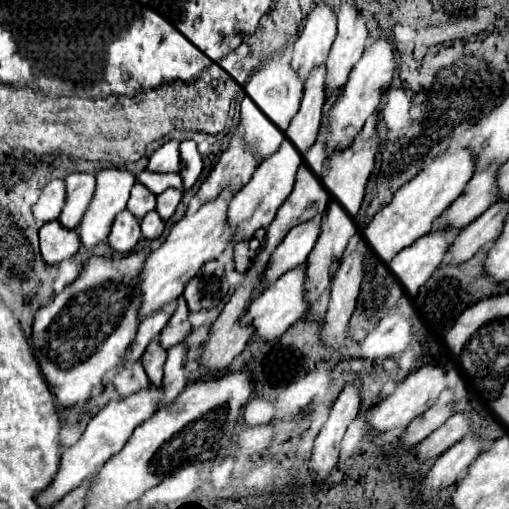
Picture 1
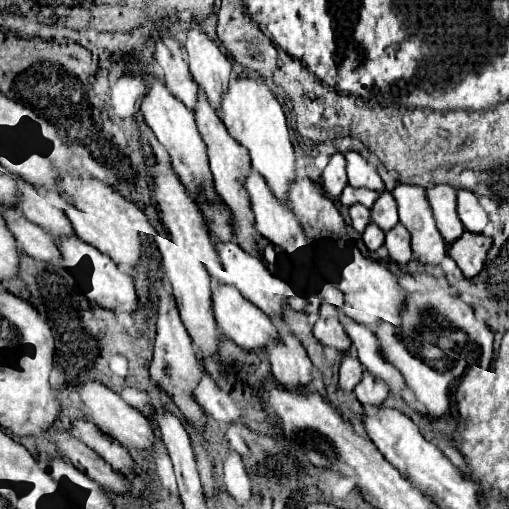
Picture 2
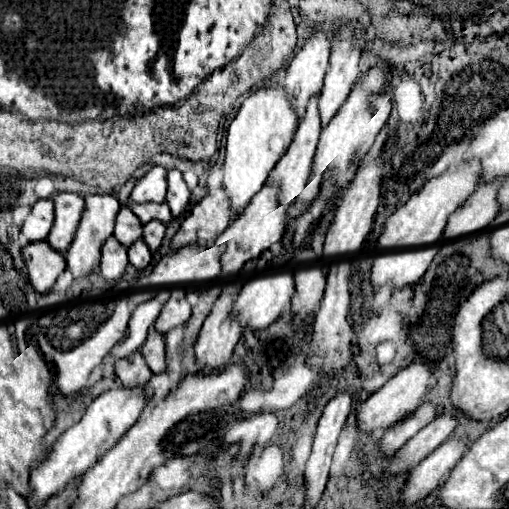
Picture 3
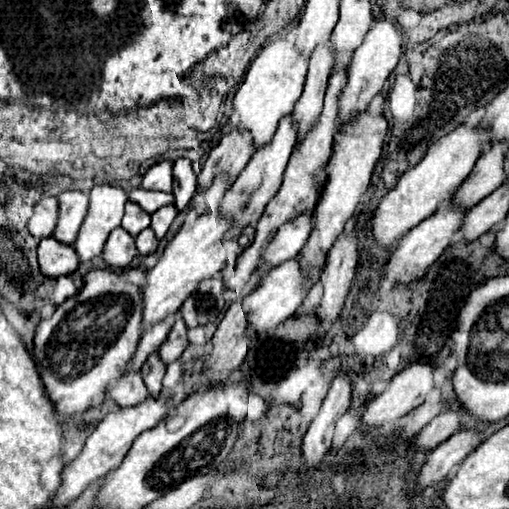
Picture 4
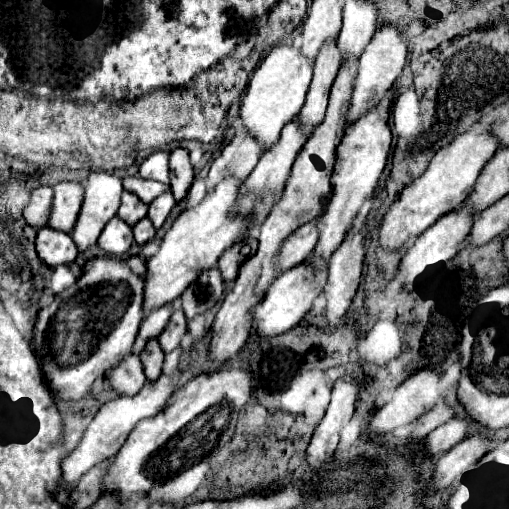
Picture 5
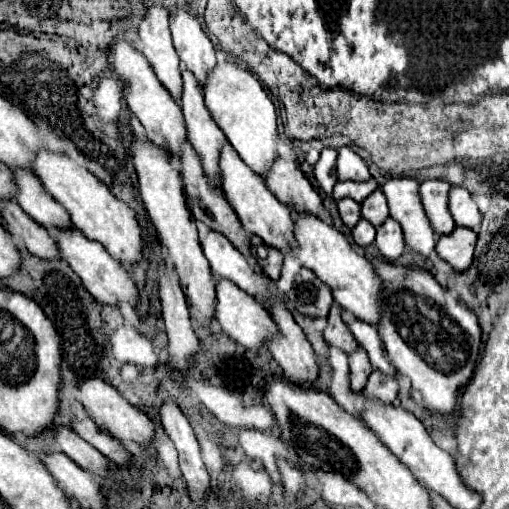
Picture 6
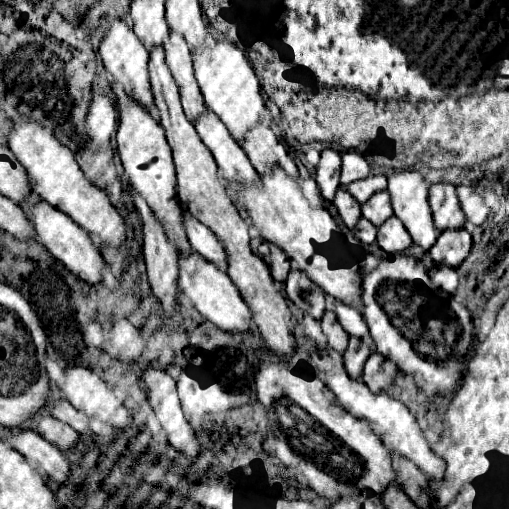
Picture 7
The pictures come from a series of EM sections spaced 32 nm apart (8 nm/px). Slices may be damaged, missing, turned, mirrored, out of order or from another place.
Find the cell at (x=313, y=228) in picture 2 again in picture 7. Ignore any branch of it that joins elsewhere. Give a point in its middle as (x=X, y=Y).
(x=262, y=149)

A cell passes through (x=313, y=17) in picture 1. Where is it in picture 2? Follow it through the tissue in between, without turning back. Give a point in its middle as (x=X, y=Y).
(x=209, y=70)

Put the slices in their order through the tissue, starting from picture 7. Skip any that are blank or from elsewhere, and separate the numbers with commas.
7, 5, 4, 1, 6, 3, 2

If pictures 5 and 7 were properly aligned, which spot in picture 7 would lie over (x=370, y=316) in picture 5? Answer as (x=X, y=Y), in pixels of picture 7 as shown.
(x=138, y=316)

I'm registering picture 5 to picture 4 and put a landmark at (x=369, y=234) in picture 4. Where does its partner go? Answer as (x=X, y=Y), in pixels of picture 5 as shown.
(x=372, y=244)

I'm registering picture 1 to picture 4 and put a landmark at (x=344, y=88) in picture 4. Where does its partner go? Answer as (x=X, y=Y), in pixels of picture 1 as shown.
(x=341, y=103)

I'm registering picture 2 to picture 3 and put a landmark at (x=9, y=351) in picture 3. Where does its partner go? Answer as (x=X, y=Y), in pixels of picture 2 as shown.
(x=497, y=367)

